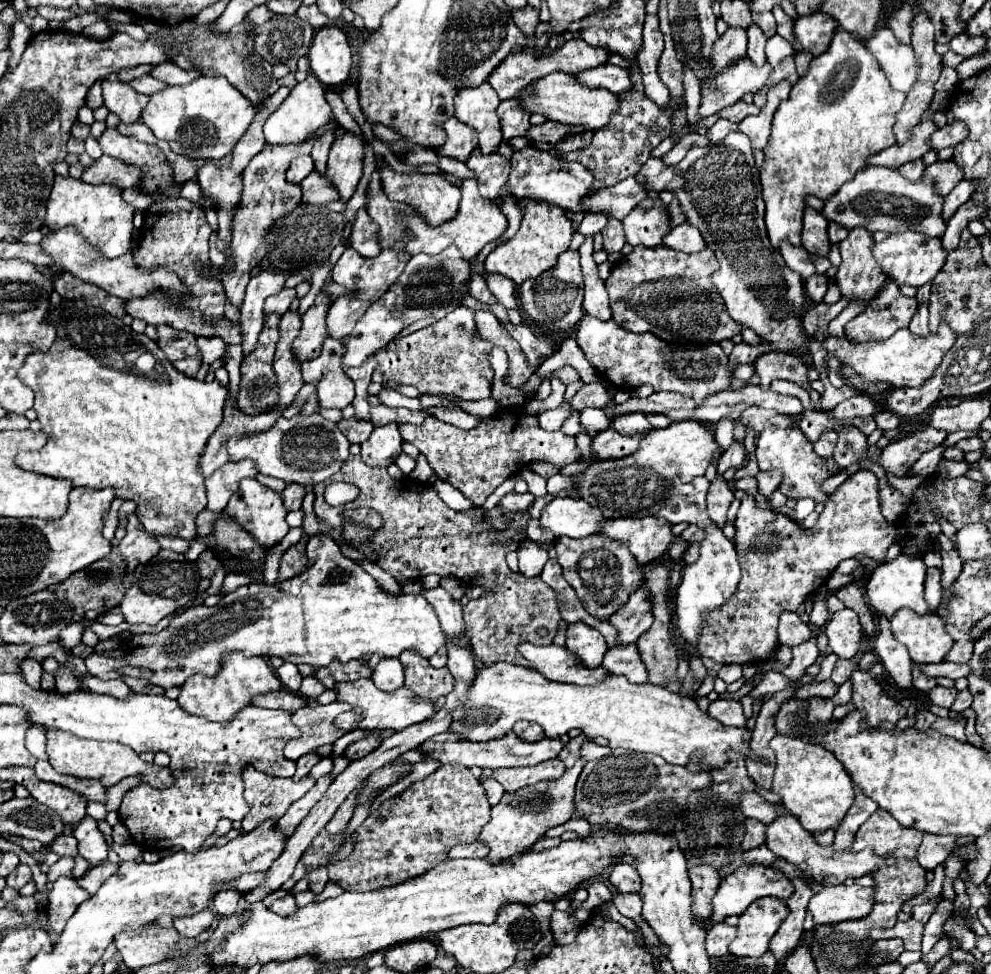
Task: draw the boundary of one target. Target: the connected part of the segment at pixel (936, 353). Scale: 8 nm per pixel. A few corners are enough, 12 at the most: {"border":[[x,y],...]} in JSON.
{"border":[[942,323],[926,339],[822,343],[868,383],[920,387],[954,345]]}

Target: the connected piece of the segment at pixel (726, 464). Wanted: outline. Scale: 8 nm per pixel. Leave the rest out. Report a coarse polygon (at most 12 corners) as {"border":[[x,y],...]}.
{"border":[[736,443],[718,461],[718,475],[740,467],[746,459],[744,447]]}

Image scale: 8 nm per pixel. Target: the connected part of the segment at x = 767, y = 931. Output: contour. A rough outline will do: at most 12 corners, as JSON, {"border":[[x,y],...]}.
{"border":[[760,899],[738,917],[736,957],[760,957],[788,917],[782,899]]}

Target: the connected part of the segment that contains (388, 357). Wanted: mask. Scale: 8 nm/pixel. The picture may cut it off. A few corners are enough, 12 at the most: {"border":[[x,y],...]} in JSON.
{"border":[[468,307],[374,353],[420,393],[492,391],[490,347]]}

